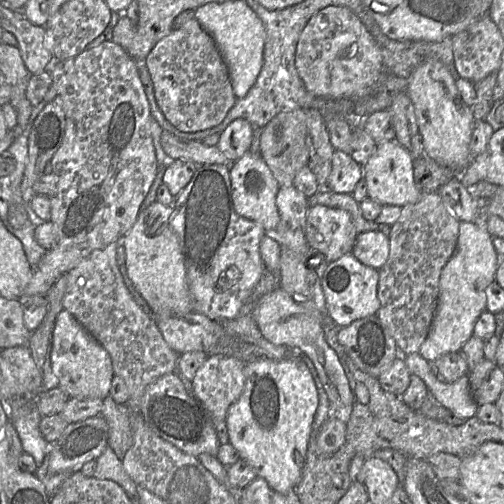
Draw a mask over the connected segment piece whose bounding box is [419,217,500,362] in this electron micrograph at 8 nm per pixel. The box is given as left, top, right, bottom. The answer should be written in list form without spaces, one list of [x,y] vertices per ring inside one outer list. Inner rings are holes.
[[[478,217],[475,222],[460,221],[456,250],[442,270],[436,311],[428,336],[419,351],[429,362],[444,354],[460,351],[473,335],[478,317],[486,310],[485,289],[495,281],[500,260],[486,229],[486,220]]]

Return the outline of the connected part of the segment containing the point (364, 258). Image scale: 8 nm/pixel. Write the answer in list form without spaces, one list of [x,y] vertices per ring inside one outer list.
[[[365,231],[358,234],[353,255],[362,264],[379,270],[387,261],[390,239],[381,231]]]

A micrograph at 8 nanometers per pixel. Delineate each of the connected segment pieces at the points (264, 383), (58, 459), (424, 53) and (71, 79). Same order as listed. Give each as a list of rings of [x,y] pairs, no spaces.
[[[298,357],[280,361],[256,359],[244,367],[245,386],[241,396],[228,409],[226,425],[229,443],[255,470],[257,477],[267,481],[272,491],[286,493],[295,489],[306,462],[312,423],[319,405],[315,380],[306,364]]]
[[[94,416],[83,421],[71,423],[52,443],[49,443],[48,458],[50,473],[72,473],[92,460],[96,460],[108,446],[108,425],[101,416]]]
[[[367,10],[365,13],[355,14],[377,43],[387,73],[408,79],[425,60],[439,60],[449,69],[456,80],[460,78],[454,61],[452,37],[447,37],[437,43],[393,40],[382,33]]]
[[[104,41],[100,45],[85,49],[79,55],[66,59],[54,60],[48,69],[52,76],[52,86],[56,89],[57,96],[63,101],[63,108],[65,112],[66,127],[63,141],[53,155],[50,163],[53,168],[53,173],[57,177],[56,193],[50,197],[51,199],[51,218],[57,232],[57,244],[54,248],[48,250],[38,265],[32,268],[32,278],[26,286],[23,297],[30,297],[33,295],[46,296],[57,280],[68,271],[73,269],[83,259],[88,257],[94,250],[104,248],[124,237],[134,225],[140,212],[140,206],[144,201],[151,184],[153,183],[157,172],[158,165],[155,157],[155,151],[150,135],[150,111],[147,98],[145,96],[141,81],[139,79],[138,70],[135,60],[133,60],[119,45]]]

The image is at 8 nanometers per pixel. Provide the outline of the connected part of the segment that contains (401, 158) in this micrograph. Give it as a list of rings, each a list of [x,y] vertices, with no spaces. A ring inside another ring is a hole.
[[[397,141],[376,144],[375,153],[363,166],[368,197],[381,206],[405,207],[418,202],[423,194],[415,185],[411,154]]]

